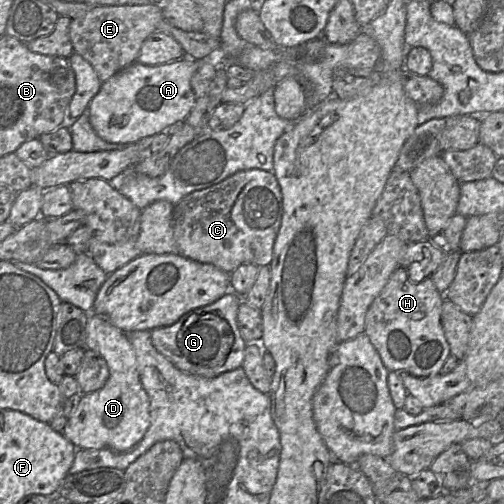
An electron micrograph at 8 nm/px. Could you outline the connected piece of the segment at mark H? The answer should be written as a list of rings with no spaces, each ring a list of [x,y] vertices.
[[[403,268],[392,273],[366,313],[364,332],[388,371],[407,372],[416,377],[440,374],[451,355],[441,322],[443,302],[444,296],[431,278],[414,283]]]

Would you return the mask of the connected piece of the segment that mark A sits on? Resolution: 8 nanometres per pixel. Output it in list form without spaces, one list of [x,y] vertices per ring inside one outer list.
[[[209,55],[194,61],[178,59],[160,65],[146,65],[136,61],[125,67],[105,81],[90,102],[87,111],[93,130],[107,142],[133,144],[146,137],[155,136],[175,123],[182,123],[196,102],[191,77],[204,63],[209,63]]]

